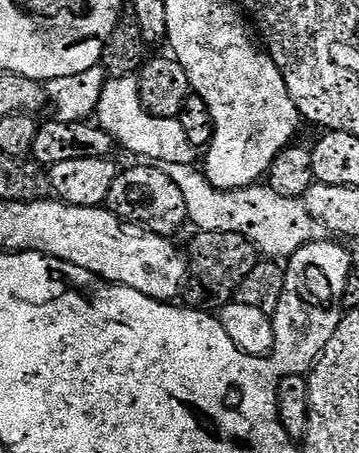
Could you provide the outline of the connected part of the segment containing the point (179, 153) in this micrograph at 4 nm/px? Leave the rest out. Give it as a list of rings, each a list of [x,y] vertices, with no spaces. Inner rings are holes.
[[[133,74],[118,77],[119,80],[110,79],[102,91],[100,102],[95,111],[95,120],[102,130],[110,131],[111,123],[119,128],[114,133],[114,141],[147,160],[157,163],[159,161],[176,164],[195,164],[198,159],[198,149],[189,142],[187,132],[181,120],[176,118],[158,118],[150,114],[142,104],[140,79]]]

